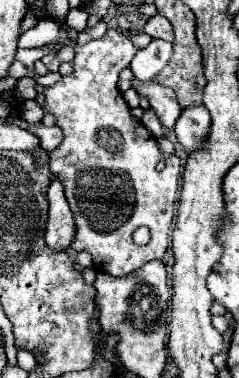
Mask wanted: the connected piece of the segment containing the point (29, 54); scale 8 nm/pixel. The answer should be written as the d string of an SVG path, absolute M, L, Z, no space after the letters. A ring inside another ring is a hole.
M19 49L17 51L17 59L25 65L25 67L29 67L29 69L33 69L33 63L35 61L39 61L39 59L43 59L45 55L51 55L53 51L45 51L45 49Z

